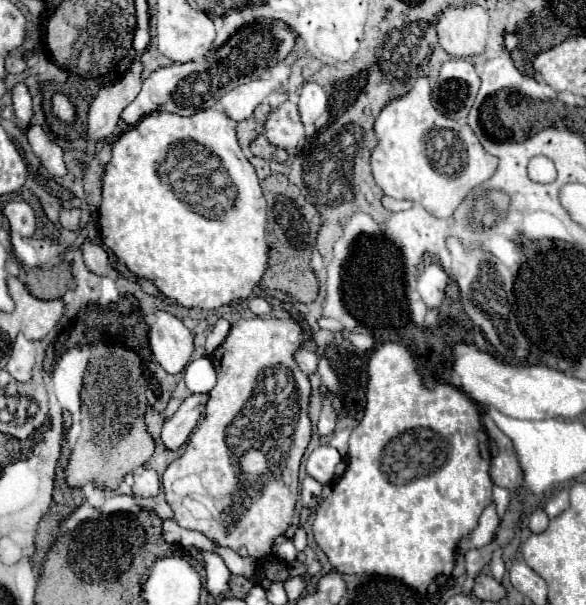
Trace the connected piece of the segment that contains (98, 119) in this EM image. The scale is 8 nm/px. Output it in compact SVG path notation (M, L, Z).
M133 62L129 72L117 80L113 86L101 88L97 98L93 100L89 108L89 120L87 120L87 138L91 142L105 142L113 134L121 110L137 96L137 90L141 88L141 62Z

